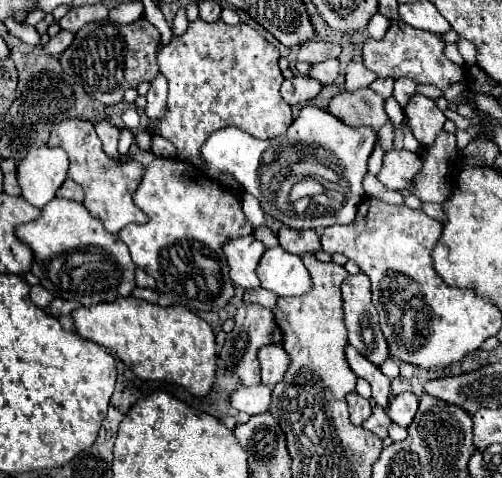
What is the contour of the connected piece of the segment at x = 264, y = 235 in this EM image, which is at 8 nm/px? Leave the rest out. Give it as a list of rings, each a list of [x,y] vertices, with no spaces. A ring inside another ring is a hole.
[[[259,226],[259,228],[253,228],[253,236],[255,236],[259,242],[263,242],[267,248],[273,248],[273,246],[279,244],[279,242],[277,242],[277,236],[275,236],[271,230],[263,230],[261,226]]]

